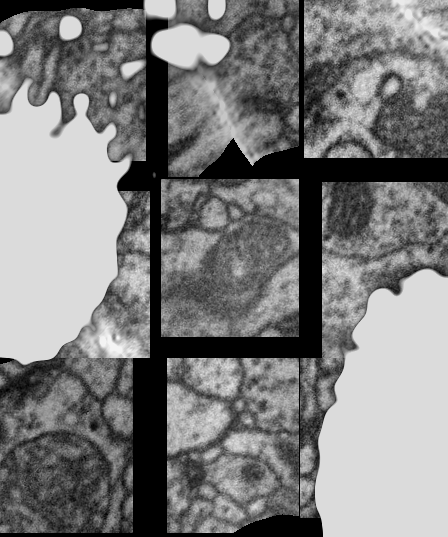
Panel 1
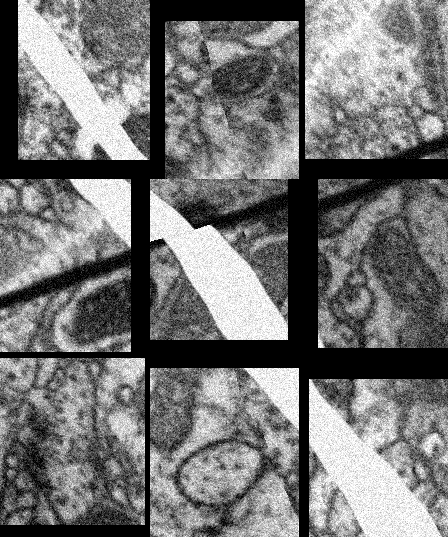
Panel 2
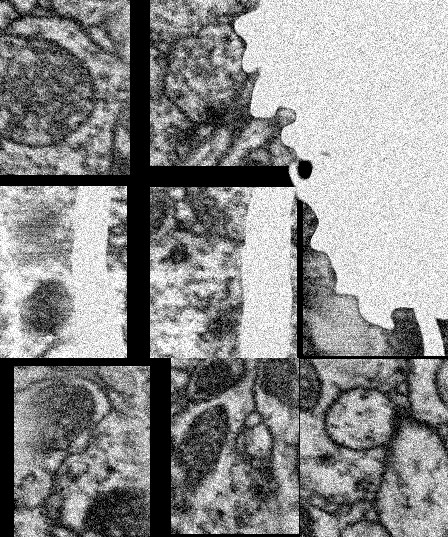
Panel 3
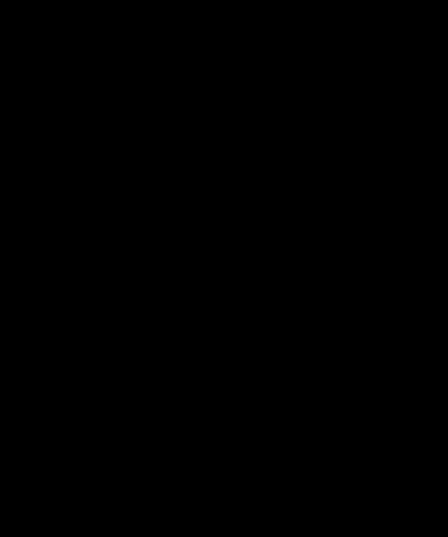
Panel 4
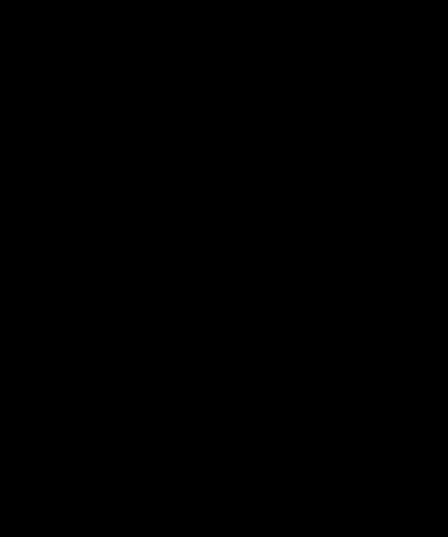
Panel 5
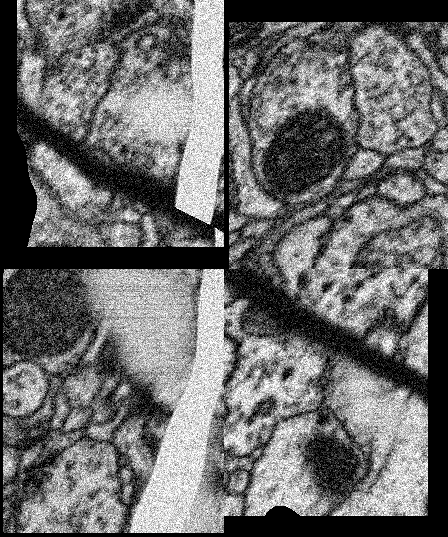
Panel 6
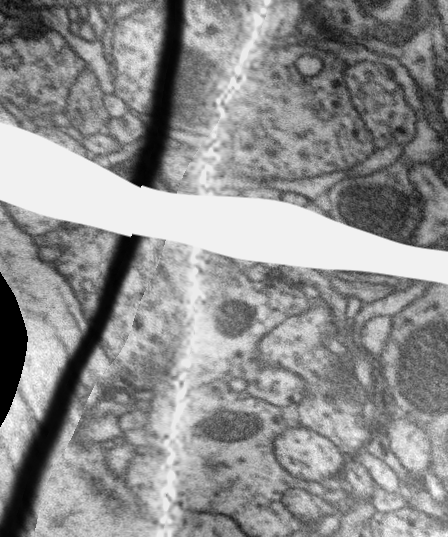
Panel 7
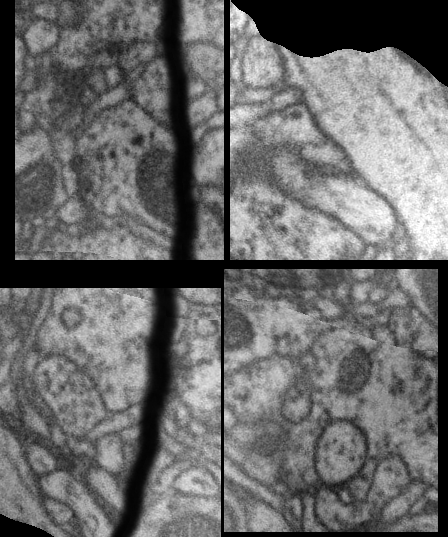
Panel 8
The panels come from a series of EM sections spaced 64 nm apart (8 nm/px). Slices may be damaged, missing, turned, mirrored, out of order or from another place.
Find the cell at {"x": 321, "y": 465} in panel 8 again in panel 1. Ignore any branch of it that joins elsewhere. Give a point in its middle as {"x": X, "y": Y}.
{"x": 210, "y": 368}

